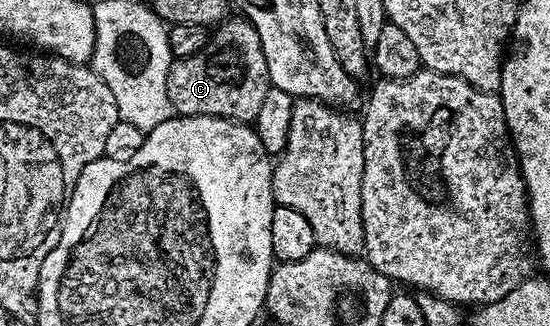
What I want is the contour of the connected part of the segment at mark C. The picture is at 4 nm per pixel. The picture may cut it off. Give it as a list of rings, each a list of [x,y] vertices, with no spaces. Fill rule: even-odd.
[[[230,17],[226,19],[224,23],[220,24],[220,26],[210,34],[209,44],[206,45],[206,47],[199,49],[199,53],[195,53],[191,57],[174,59],[167,73],[167,97],[171,101],[171,105],[177,115],[206,115],[207,117],[231,119],[235,123],[252,124],[259,117],[259,108],[263,105],[263,97],[267,97],[267,89],[269,86],[271,86],[271,84],[269,74],[267,73],[267,57],[263,57],[263,45],[259,41],[257,27],[250,19],[244,17]]]

